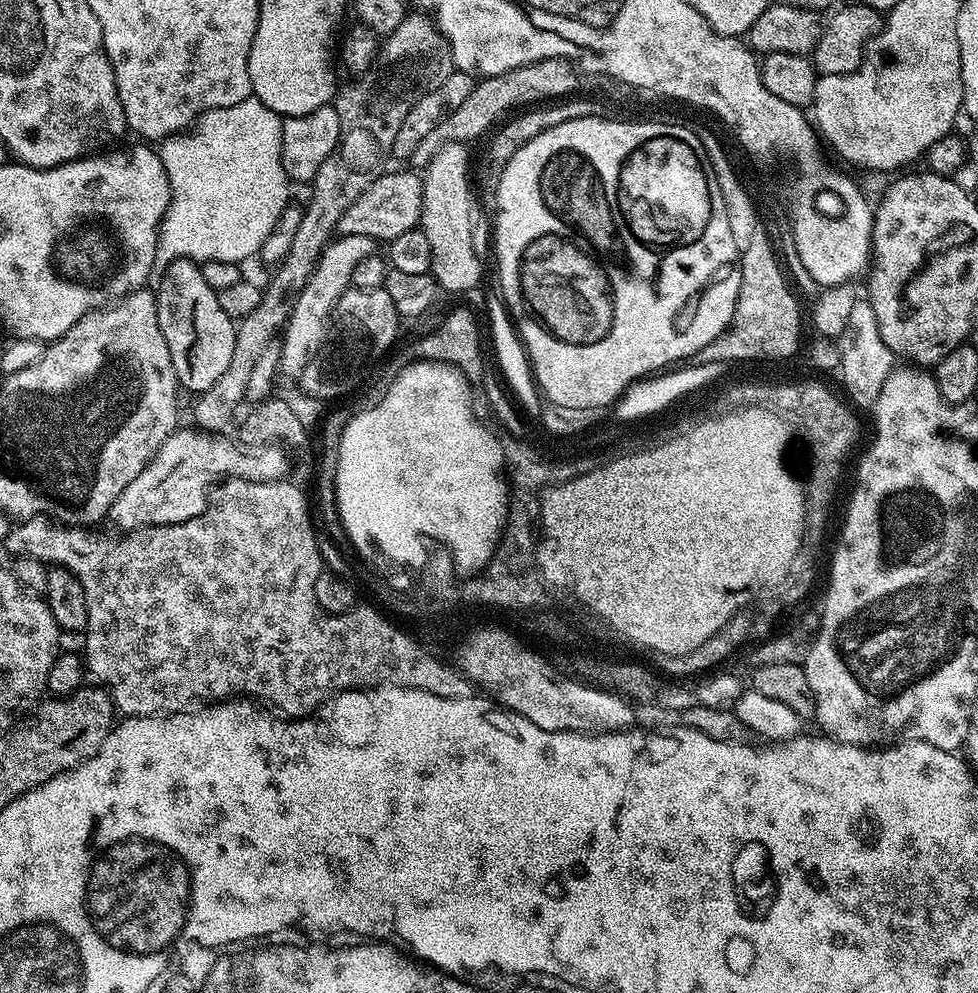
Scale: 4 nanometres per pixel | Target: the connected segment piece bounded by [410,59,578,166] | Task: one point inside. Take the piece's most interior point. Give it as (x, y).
(546, 80)

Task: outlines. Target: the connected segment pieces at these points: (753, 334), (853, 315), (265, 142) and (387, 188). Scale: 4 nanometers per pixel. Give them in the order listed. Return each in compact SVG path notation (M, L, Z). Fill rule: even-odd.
M760 236L752 248L748 248L748 256L738 256L740 262L740 289L736 299L736 309L732 315L732 320L726 329L714 342L702 346L702 350L695 352L690 357L692 364L722 362L731 365L735 362L742 362L745 356L783 356L796 346L797 336L797 315L796 309L801 307L798 298L792 294L793 289L789 281L780 283L779 272L776 269L781 265L781 261L776 258L776 252L772 249L773 241L770 236Z
M858 298L854 302L854 310L850 310L850 322L838 338L838 345L841 352L838 376L844 379L844 388L849 396L847 399L857 409L871 409L882 390L882 382L886 382L888 375L894 371L894 357L890 346L882 342L882 334L878 334L878 318L874 314L874 306L866 298Z
M249 98L234 106L211 108L197 119L194 130L177 134L159 145L160 160L172 186L171 206L160 225L158 252L161 257L240 264L247 256L255 257L261 251L279 216L290 204L290 181L282 166L283 125L282 117L270 110L270 106Z
M412 172L381 173L340 220L339 231L350 235L365 235L375 242L387 242L419 225L424 208L423 179Z

